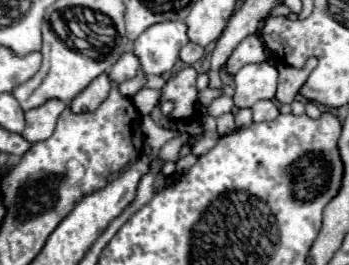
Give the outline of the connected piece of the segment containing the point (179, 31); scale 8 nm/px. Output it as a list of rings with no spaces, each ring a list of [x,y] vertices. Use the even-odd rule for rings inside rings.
[[[165,21],[143,31],[139,41],[133,43],[133,49],[147,75],[163,75],[173,69],[179,59],[179,49],[187,41],[187,25],[183,21]]]

